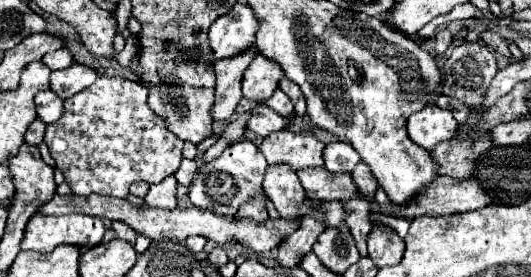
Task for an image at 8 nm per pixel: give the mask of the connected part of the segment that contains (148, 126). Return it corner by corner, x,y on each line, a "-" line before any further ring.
101,76
95,80
95,84
91,84
91,88
85,88
83,92
71,96
71,100
65,100
65,114
59,122
47,126
45,144
49,146
51,158
55,160
55,168
63,172
65,182
71,186
71,192
79,196
101,194
127,198
129,186
133,182
145,180
149,184
155,184
175,174
183,160
183,140
167,130
165,120
149,108
147,96
147,86
131,78

